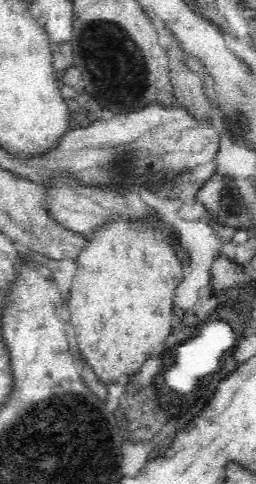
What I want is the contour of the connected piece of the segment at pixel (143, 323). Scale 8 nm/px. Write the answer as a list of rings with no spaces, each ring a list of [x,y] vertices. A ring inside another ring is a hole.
[[[164,217],[112,218],[96,226],[75,259],[78,267],[72,278],[65,305],[65,317],[74,346],[104,384],[118,383],[122,375],[133,377],[144,361],[157,352],[172,329],[174,291],[182,281],[184,265],[176,243],[180,232]]]

